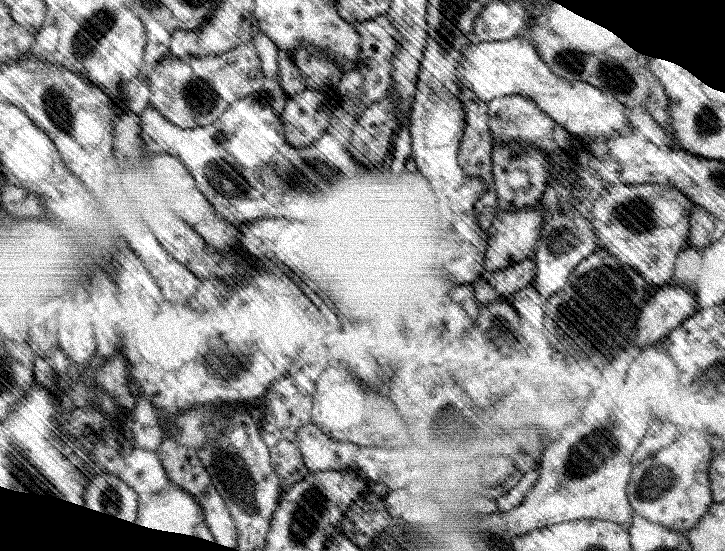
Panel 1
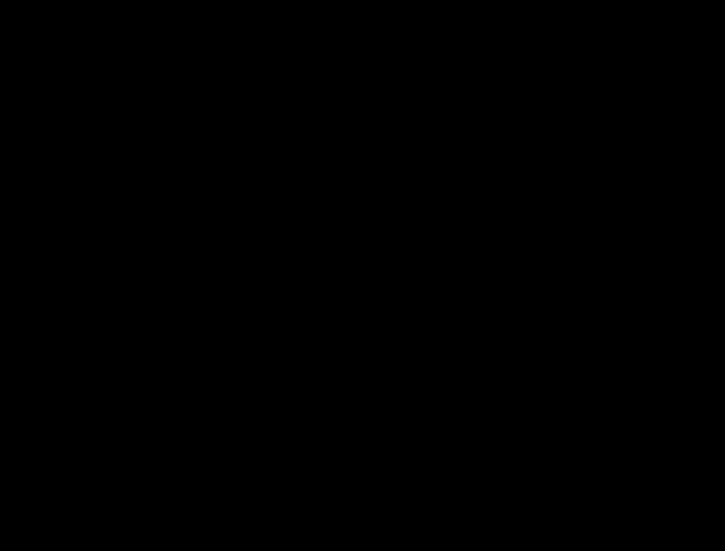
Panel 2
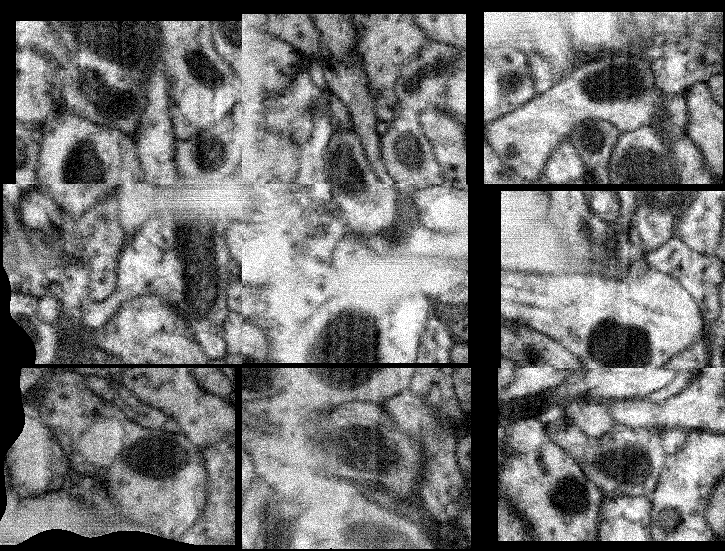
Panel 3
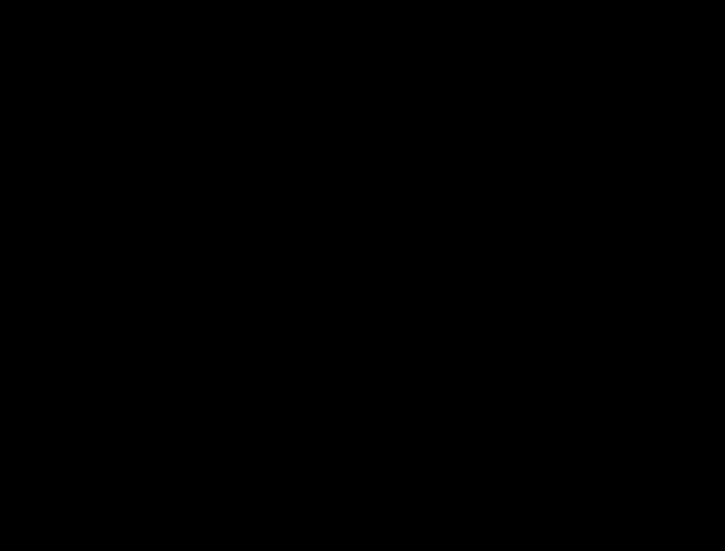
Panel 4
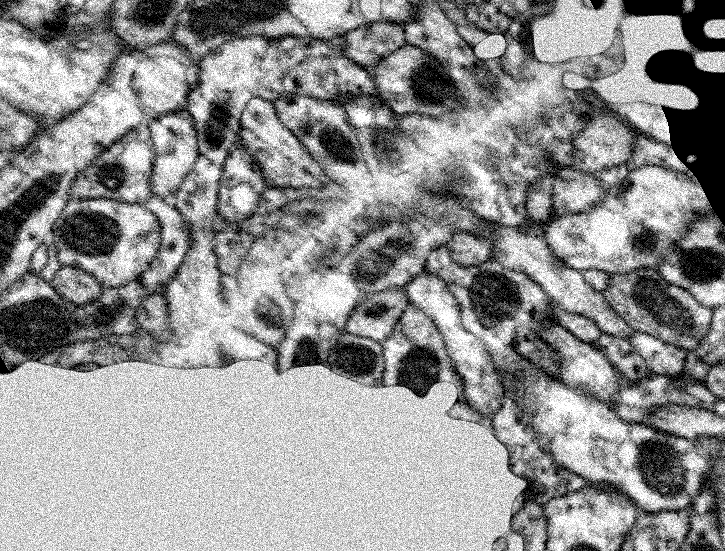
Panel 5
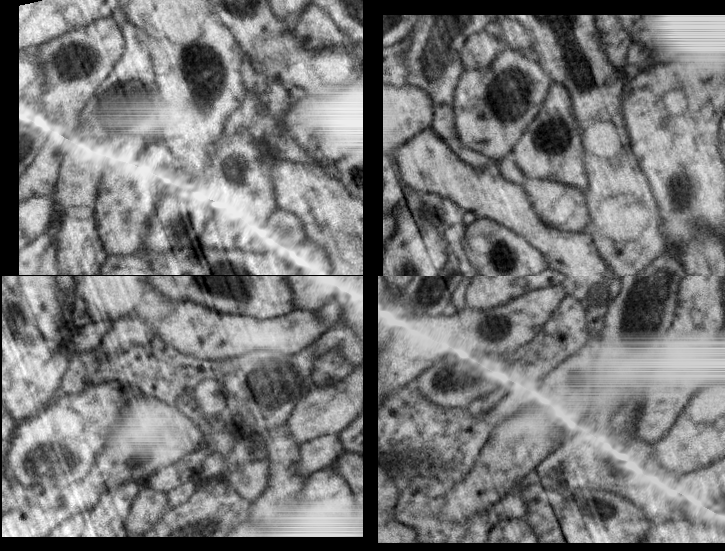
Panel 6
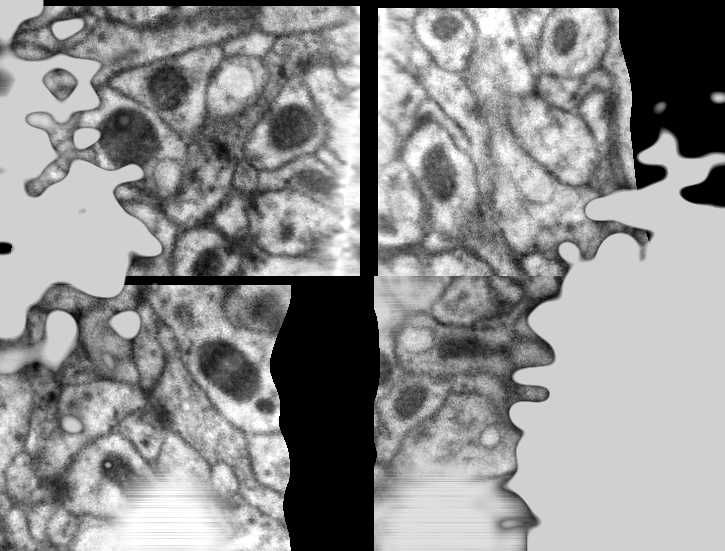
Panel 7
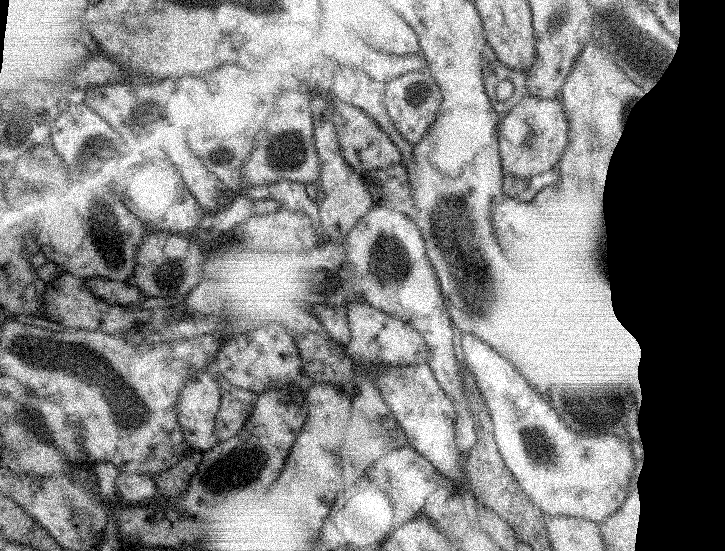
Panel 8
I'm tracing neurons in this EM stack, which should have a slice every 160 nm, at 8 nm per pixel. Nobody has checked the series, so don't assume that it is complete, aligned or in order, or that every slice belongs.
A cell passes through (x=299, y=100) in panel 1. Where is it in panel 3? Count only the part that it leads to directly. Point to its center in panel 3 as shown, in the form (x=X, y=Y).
(x=275, y=159)

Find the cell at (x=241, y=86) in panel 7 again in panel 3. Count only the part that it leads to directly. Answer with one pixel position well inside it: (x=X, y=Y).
(x=214, y=155)

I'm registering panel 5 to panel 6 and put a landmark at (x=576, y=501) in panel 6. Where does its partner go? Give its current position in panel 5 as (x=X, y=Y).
(x=457, y=9)

